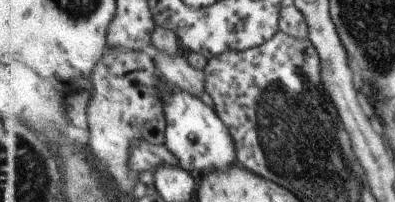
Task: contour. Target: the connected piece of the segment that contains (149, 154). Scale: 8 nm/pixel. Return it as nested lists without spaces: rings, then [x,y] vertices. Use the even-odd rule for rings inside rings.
[[[144,138],[133,140],[130,154],[129,167],[139,173],[150,171],[155,174],[155,170],[162,163],[180,165],[165,144],[155,145]]]

